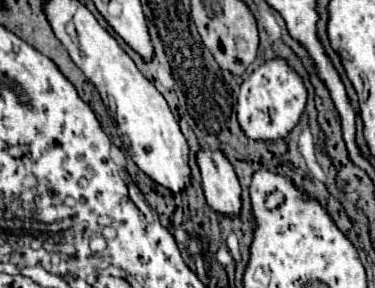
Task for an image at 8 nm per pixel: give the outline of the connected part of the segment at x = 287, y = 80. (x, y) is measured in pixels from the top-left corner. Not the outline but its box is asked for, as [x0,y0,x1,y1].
[237,56,307,140]

